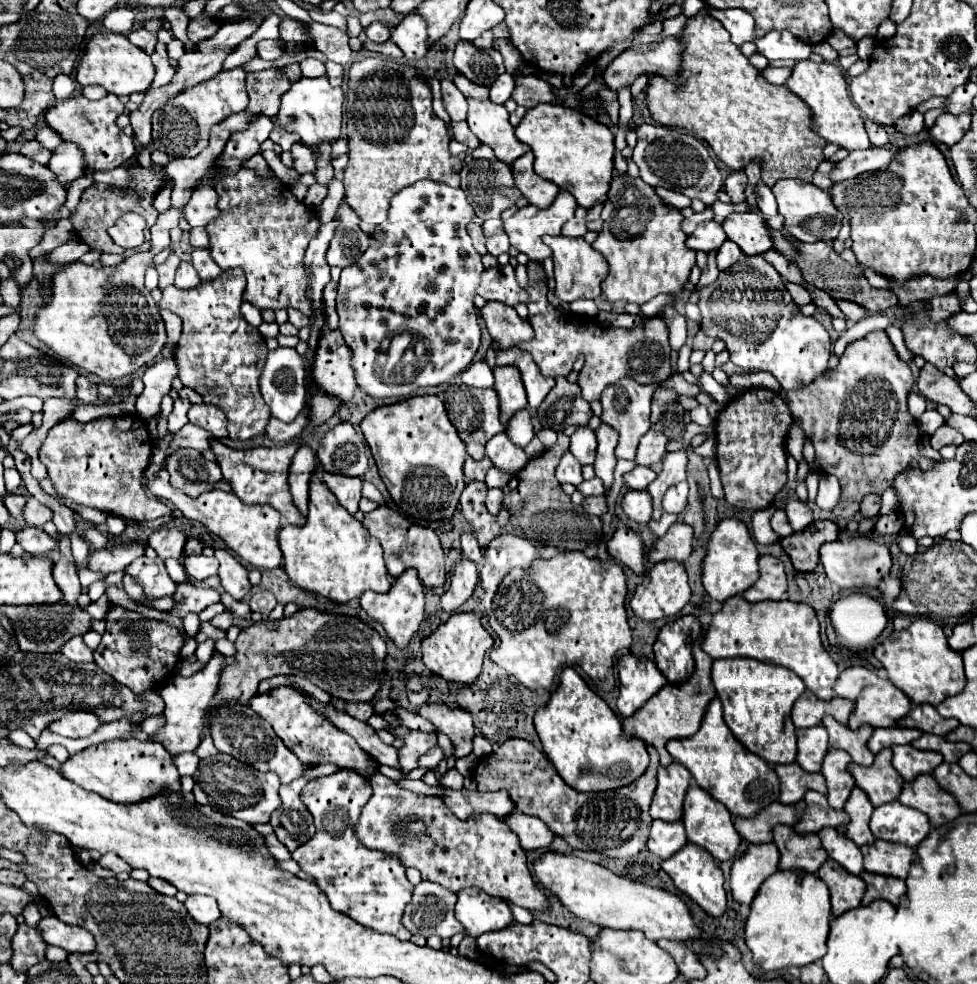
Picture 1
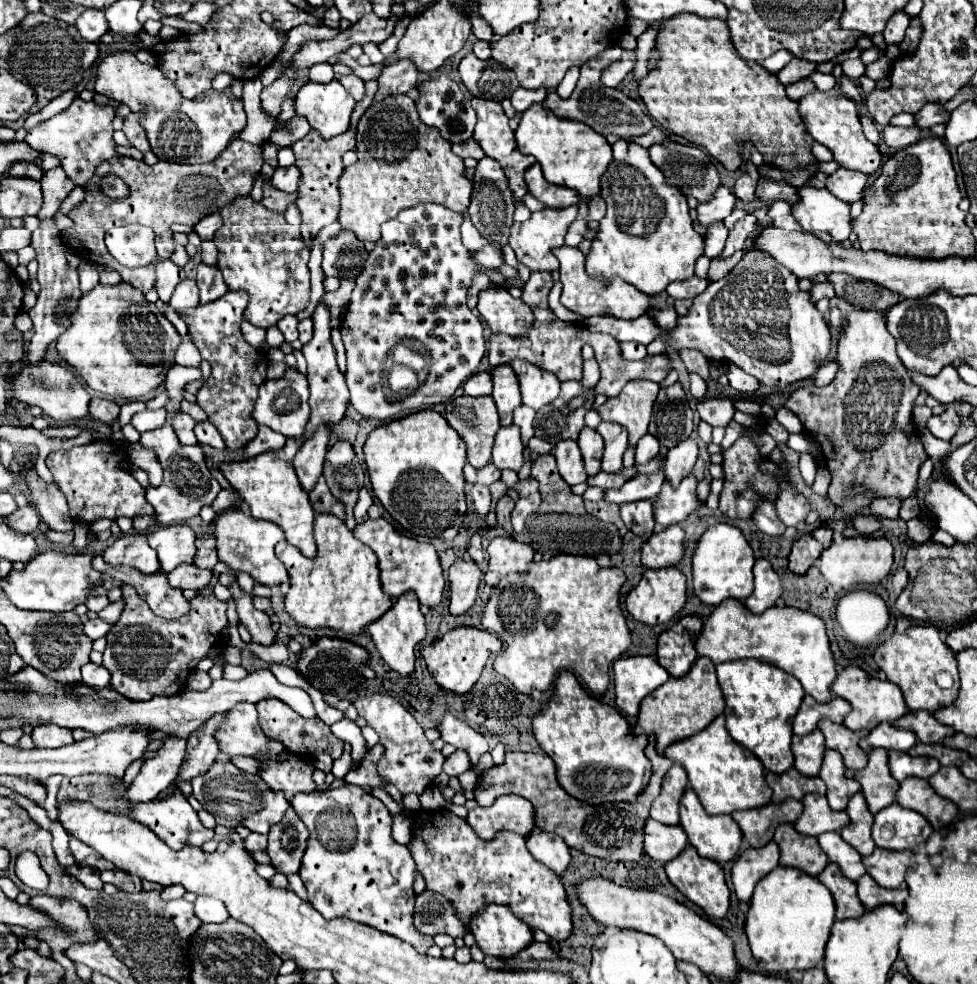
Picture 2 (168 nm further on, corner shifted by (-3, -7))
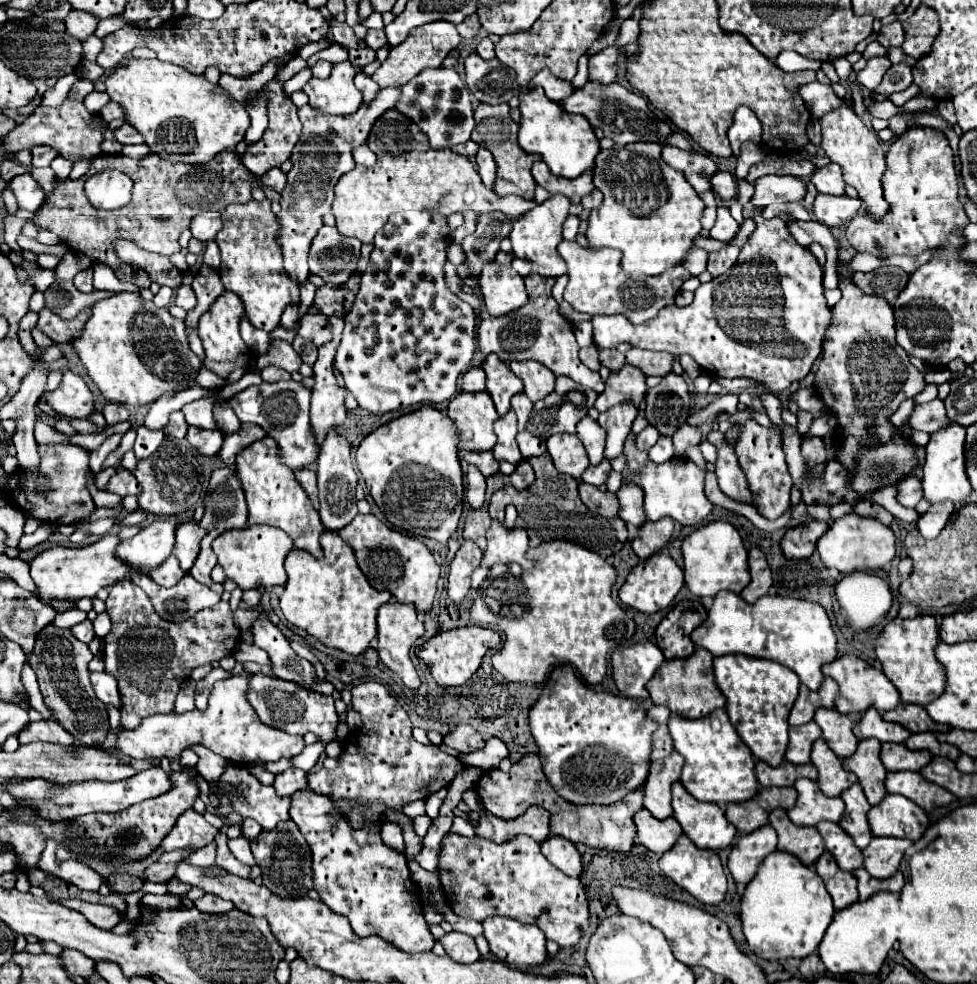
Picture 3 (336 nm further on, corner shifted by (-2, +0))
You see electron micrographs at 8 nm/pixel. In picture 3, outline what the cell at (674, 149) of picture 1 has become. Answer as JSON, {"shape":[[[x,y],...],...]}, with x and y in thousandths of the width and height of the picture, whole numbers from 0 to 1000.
{"shape":[[[680,147],[678,162],[684,164],[686,170],[698,174],[714,196],[727,194],[727,182],[733,176],[733,166],[725,158],[719,158],[714,153],[698,153],[694,149]]]}

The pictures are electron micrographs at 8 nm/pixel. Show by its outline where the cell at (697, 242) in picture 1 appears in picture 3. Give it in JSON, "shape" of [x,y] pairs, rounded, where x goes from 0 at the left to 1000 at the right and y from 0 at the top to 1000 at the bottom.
{"shape":[[[737,206],[737,208],[735,208],[733,229],[727,233],[727,241],[729,241],[729,243],[735,243],[735,245],[739,245],[739,247],[745,247],[745,245],[749,245],[753,233],[755,233],[755,227],[749,223],[745,208],[743,208],[743,206]]]}

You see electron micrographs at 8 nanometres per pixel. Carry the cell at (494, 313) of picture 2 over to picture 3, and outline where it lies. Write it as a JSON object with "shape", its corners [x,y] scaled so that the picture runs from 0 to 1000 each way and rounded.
{"shape":[[[508,265],[495,269],[491,292],[497,308],[499,320],[516,320],[540,306],[540,298],[536,292],[536,284],[520,269],[514,271]]]}

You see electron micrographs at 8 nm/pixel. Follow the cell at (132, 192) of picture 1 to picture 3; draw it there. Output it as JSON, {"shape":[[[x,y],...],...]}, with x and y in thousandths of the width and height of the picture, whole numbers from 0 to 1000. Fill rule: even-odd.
{"shape":[[[240,153],[223,155],[223,160],[219,160],[219,164],[211,168],[178,168],[162,160],[160,155],[154,155],[143,164],[137,164],[125,158],[102,158],[94,164],[92,178],[98,178],[104,172],[121,172],[137,184],[135,202],[131,208],[117,214],[96,212],[86,198],[88,180],[82,180],[78,184],[55,182],[55,192],[47,198],[47,204],[35,216],[33,225],[41,233],[49,233],[57,237],[63,243],[63,247],[72,249],[72,253],[76,253],[78,257],[86,257],[94,265],[106,267],[113,273],[127,275],[130,269],[119,261],[117,245],[121,235],[131,237],[133,245],[137,245],[141,251],[149,255],[176,259],[184,255],[182,241],[188,233],[192,233],[194,223],[201,218],[201,212],[227,214],[235,206],[252,206],[258,202],[256,198],[258,178],[248,168],[248,164]],[[156,214],[170,214],[174,223],[172,225],[158,223]]]}

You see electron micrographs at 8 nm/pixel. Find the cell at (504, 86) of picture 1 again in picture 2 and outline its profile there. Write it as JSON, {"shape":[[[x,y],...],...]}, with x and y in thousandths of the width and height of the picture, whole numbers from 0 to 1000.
{"shape":[[[529,89],[525,96],[523,96],[523,106],[529,114],[537,114],[544,106],[552,106],[556,100],[560,98],[560,91],[558,89],[550,89],[550,91],[539,91],[539,89]]]}

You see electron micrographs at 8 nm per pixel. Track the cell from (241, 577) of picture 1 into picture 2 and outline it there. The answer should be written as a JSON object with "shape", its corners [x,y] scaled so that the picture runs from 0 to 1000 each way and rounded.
{"shape":[[[243,589],[234,593],[234,600],[236,600],[236,608],[241,610],[245,630],[255,638],[259,652],[265,652],[265,654],[271,654],[271,657],[279,654],[281,642],[275,638],[275,626],[271,622],[265,622],[259,616],[259,606],[249,602],[247,596],[243,593]]]}

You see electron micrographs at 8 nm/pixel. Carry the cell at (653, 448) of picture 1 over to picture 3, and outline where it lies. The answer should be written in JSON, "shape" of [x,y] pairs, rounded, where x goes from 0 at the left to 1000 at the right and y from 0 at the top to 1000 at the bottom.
{"shape":[[[663,432],[653,444],[651,444],[651,452],[653,452],[653,456],[665,456],[671,448],[673,448],[673,444],[676,444],[676,440],[667,434],[667,432]]]}

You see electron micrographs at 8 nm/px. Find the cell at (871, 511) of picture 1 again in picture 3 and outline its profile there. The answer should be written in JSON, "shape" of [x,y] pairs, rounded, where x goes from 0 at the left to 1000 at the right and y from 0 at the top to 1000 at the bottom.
{"shape":[[[933,483],[919,491],[919,509],[925,515],[938,515],[942,507],[944,507],[944,487]]]}

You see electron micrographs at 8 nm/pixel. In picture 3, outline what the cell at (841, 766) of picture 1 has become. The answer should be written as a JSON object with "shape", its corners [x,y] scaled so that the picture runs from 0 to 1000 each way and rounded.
{"shape":[[[841,751],[833,753],[831,757],[831,775],[837,782],[837,798],[847,810],[858,810],[866,800],[876,796],[874,786],[862,779],[862,773]]]}

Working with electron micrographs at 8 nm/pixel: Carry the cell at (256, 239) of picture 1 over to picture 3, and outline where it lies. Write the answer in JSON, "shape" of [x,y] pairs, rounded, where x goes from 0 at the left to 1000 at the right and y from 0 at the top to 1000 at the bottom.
{"shape":[[[254,204],[252,208],[233,208],[227,216],[227,233],[221,239],[221,247],[225,251],[227,257],[227,271],[225,271],[225,282],[229,288],[231,296],[242,298],[248,308],[250,308],[250,322],[264,334],[276,338],[278,334],[282,334],[287,330],[287,322],[289,316],[293,314],[293,310],[297,308],[305,308],[307,304],[307,292],[305,288],[301,288],[299,284],[293,282],[291,273],[289,273],[289,253],[282,247],[282,235],[287,231],[285,221],[278,216],[276,212],[276,204]]]}

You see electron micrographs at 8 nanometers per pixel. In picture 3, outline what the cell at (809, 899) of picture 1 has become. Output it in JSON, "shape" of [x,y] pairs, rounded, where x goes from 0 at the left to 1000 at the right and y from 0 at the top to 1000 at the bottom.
{"shape":[[[792,865],[788,867],[780,879],[776,881],[772,893],[764,899],[764,905],[759,910],[757,918],[757,934],[759,934],[759,944],[766,956],[766,962],[770,968],[774,968],[780,975],[807,975],[807,973],[827,973],[833,968],[854,932],[854,922],[850,916],[850,910],[845,908],[845,901],[841,899],[841,893],[831,881],[821,879],[813,869]]]}

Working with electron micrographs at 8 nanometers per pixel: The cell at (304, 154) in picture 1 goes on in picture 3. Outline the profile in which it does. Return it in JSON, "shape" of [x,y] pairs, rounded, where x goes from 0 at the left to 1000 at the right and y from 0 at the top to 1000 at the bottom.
{"shape":[[[276,172],[276,176],[270,176],[266,180],[266,186],[270,190],[278,190],[282,196],[287,196],[293,188],[293,178],[287,174],[287,172]]]}

